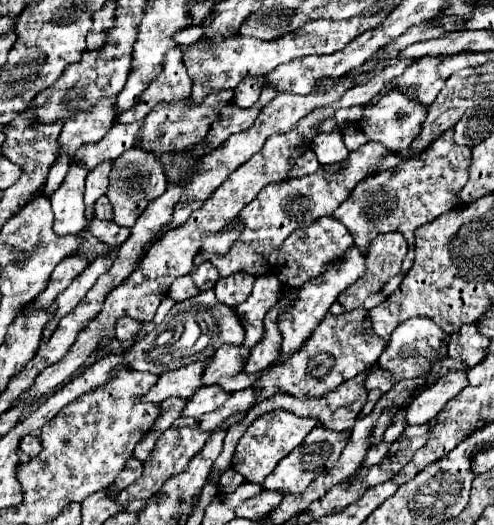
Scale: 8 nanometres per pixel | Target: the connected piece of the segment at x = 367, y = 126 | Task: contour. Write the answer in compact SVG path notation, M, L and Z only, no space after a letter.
M395 90L395 92L389 92L387 96L383 96L375 106L367 106L363 110L363 118L361 118L359 126L369 140L377 140L391 150L407 150L411 146L411 142L419 136L419 130L421 130L421 124L425 118L427 118L425 106L419 106L417 100Z

